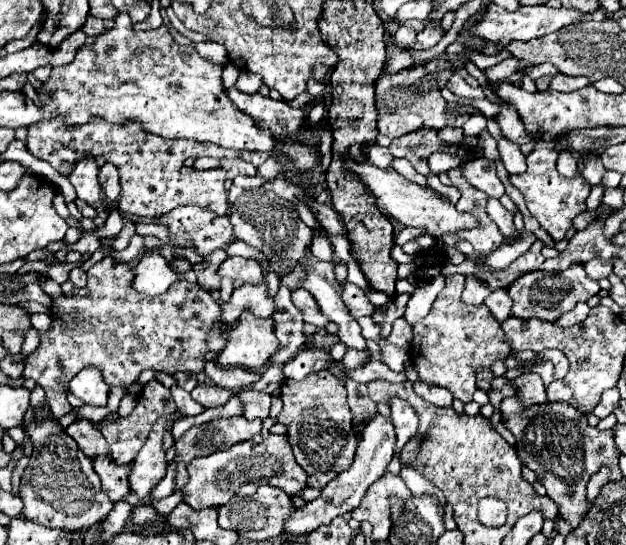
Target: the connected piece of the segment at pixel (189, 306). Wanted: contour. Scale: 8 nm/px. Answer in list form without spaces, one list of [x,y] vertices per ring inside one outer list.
[[[142,249],[140,255],[128,263],[122,263],[114,257],[104,257],[94,267],[88,269],[88,285],[84,289],[74,287],[72,295],[62,293],[58,299],[52,299],[52,305],[50,305],[52,325],[48,331],[38,333],[40,343],[38,343],[38,349],[28,357],[24,365],[24,377],[34,379],[44,387],[46,403],[56,419],[72,411],[72,405],[66,401],[66,393],[70,391],[68,385],[72,377],[86,365],[100,367],[106,383],[112,387],[136,383],[144,369],[164,371],[164,373],[178,373],[178,371],[200,373],[204,369],[202,357],[208,351],[206,335],[218,323],[220,305],[198,283],[188,283],[184,279],[178,279],[176,283],[172,283],[170,289],[158,297],[138,293],[136,289],[132,289],[132,281],[136,275],[138,259],[144,255],[146,255],[146,249]]]

